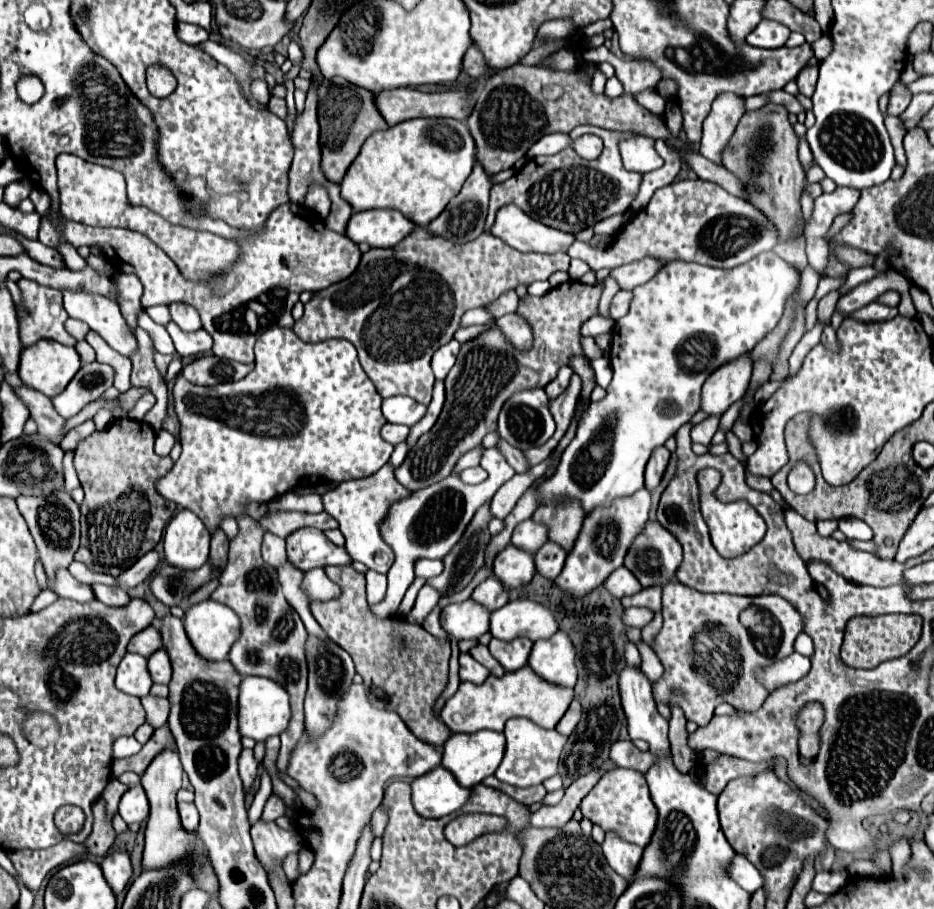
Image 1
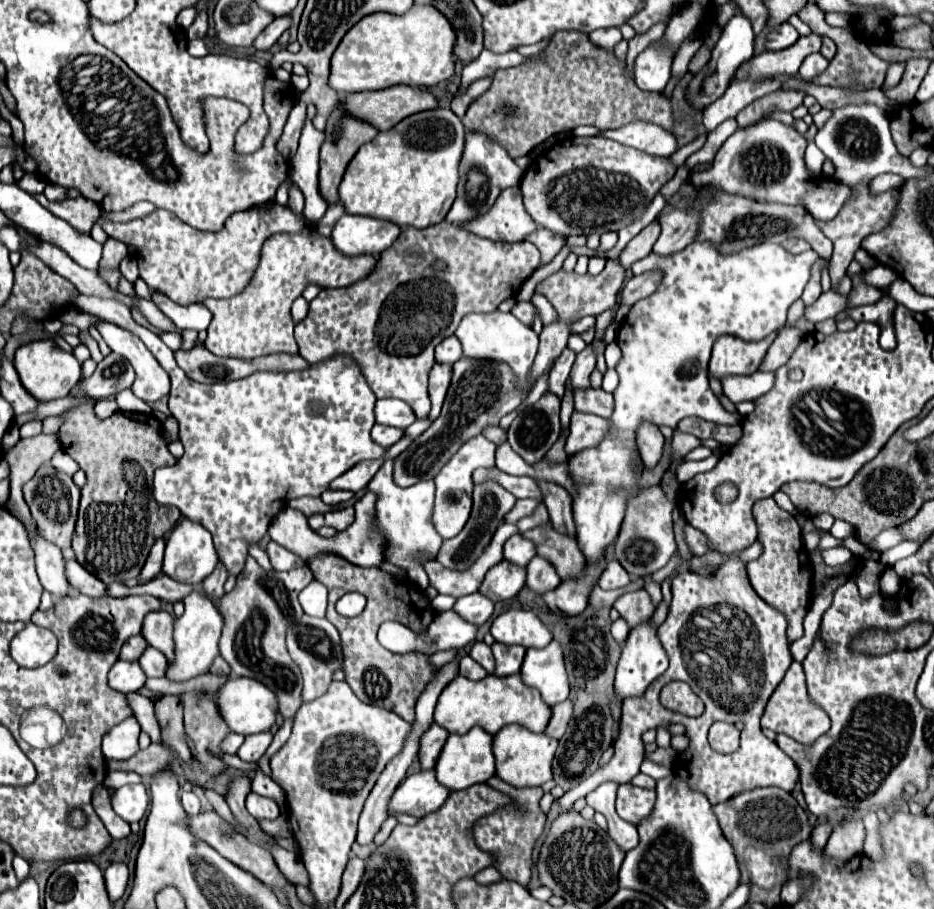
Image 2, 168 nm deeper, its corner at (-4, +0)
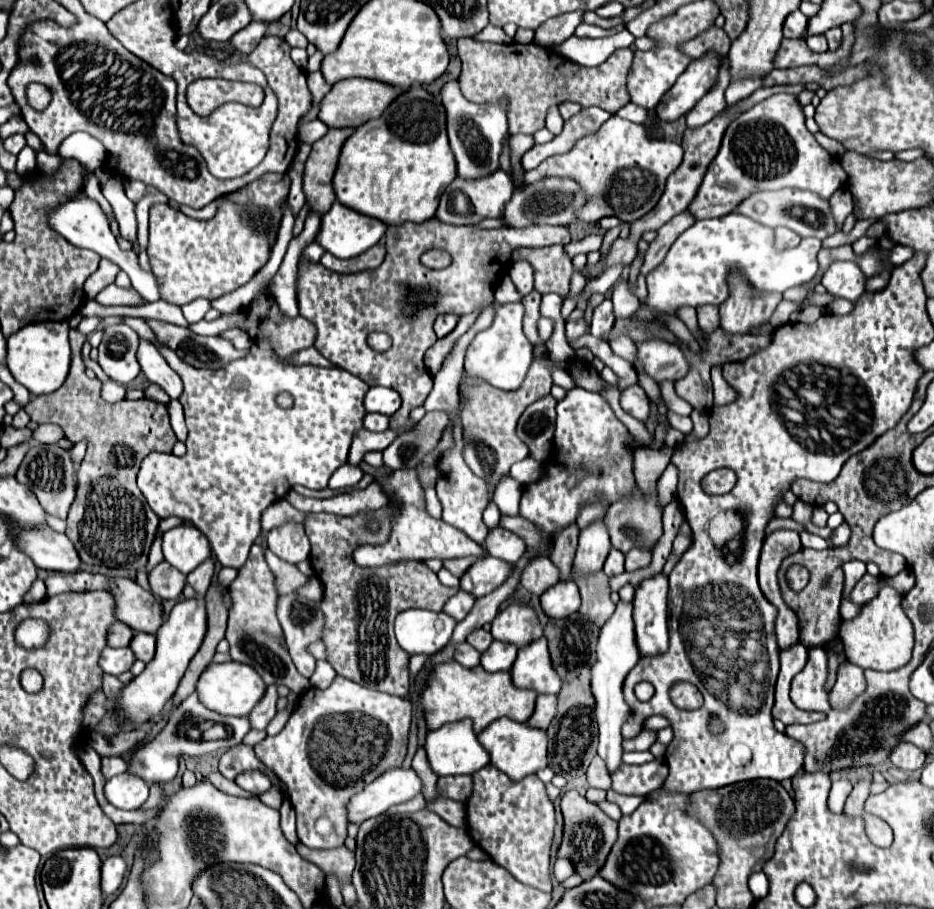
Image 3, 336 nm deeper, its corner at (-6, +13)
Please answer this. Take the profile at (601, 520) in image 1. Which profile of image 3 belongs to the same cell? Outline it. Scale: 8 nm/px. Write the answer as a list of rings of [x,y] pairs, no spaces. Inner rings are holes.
[[[563,581],[553,585],[541,595],[541,609],[551,619],[565,619],[575,613],[581,605],[579,589],[573,581]]]

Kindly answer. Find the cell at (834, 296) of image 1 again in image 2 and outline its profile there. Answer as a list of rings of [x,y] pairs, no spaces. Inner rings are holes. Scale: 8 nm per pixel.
[[[853,188],[853,192],[855,192],[855,200],[849,200],[845,204],[845,208],[833,220],[829,220],[829,222],[815,220],[815,224],[821,228],[821,232],[835,246],[833,256],[831,256],[831,262],[829,262],[831,284],[835,284],[835,288],[831,288],[831,290],[837,290],[839,282],[845,278],[847,266],[851,264],[853,254],[859,250],[863,236],[867,236],[871,232],[877,232],[879,228],[883,228],[883,224],[887,224],[887,220],[891,218],[891,212],[895,210],[895,200],[899,196],[899,190],[891,190],[891,192],[885,192],[885,194],[879,194],[879,196],[871,196],[869,194],[869,188]]]

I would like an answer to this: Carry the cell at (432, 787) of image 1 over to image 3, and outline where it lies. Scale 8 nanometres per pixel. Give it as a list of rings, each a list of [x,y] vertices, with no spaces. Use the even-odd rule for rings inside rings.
[[[399,767],[387,771],[349,799],[349,803],[345,805],[347,819],[349,823],[359,825],[375,815],[385,813],[393,805],[413,799],[417,793],[421,793],[421,789],[423,783],[413,769]]]

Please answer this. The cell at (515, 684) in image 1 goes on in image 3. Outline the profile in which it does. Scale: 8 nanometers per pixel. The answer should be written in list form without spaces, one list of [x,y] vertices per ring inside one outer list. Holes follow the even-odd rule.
[[[445,661],[431,667],[419,699],[425,711],[427,729],[439,729],[445,723],[471,719],[473,731],[481,733],[489,723],[501,717],[509,717],[513,721],[525,723],[533,713],[535,697],[537,697],[535,691],[515,689],[511,683],[511,675],[507,671],[485,673],[483,667],[465,669],[457,661]]]

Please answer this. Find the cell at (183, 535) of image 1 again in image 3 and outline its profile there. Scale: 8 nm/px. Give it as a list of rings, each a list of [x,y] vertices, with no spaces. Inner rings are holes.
[[[185,523],[163,533],[163,555],[167,563],[187,575],[211,557],[211,547],[197,527]]]

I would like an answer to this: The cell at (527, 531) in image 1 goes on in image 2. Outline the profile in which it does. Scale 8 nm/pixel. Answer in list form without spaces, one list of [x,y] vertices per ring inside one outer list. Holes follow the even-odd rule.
[[[513,534],[505,548],[503,548],[503,556],[515,564],[521,564],[521,566],[527,566],[529,560],[535,556],[535,544],[531,540],[527,540],[525,536],[521,534]]]

